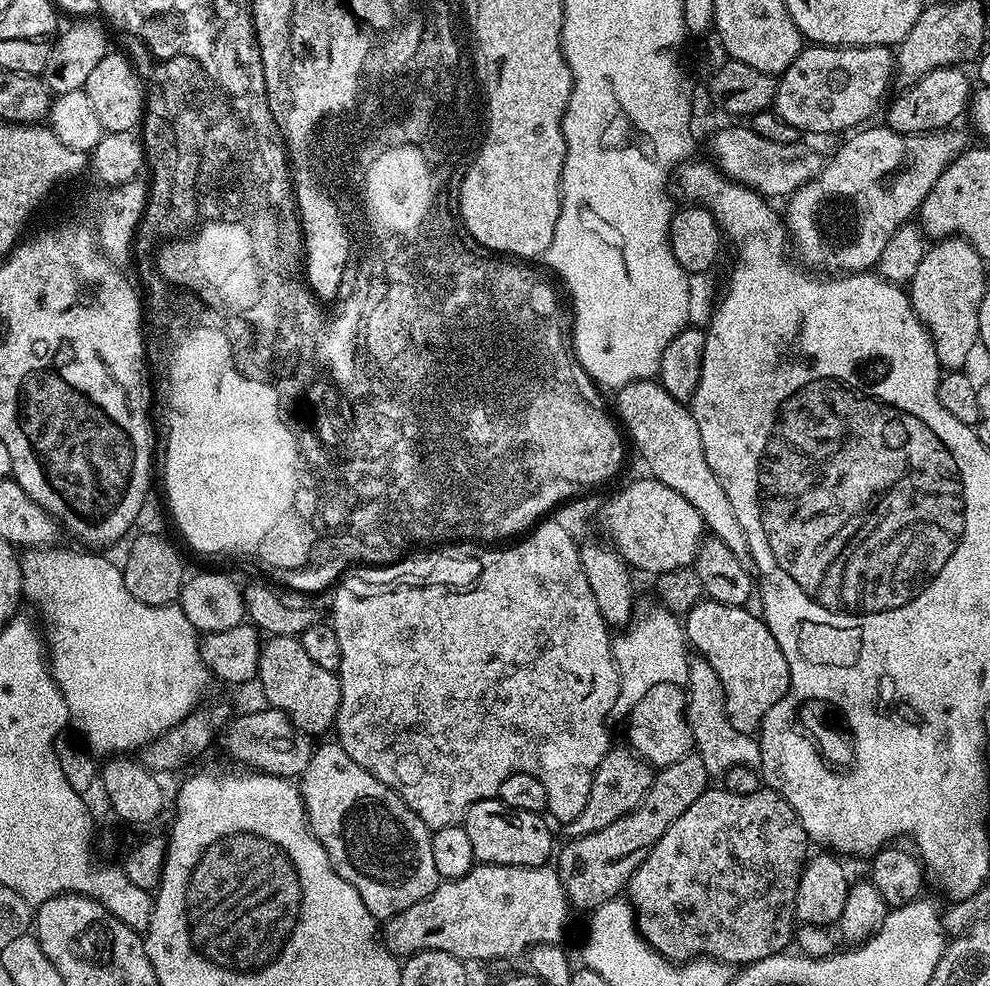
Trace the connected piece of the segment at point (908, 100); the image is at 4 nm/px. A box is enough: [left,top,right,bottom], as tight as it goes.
[887,66,970,134]

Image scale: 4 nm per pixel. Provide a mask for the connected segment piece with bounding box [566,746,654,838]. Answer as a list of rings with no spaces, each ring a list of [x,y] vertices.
[[[627,746],[609,747],[594,774],[594,782],[590,786],[590,798],[586,798],[586,806],[578,818],[566,825],[569,837],[585,836],[594,830],[602,830],[602,826],[610,826],[610,822],[618,822],[626,814],[643,804],[646,794],[652,789],[654,769],[651,764],[644,763],[631,748]]]

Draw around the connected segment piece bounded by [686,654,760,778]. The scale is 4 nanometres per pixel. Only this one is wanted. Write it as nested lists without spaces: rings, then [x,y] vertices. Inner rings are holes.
[[[699,654],[688,657],[688,682],[686,685],[688,698],[688,725],[692,731],[692,742],[695,755],[702,758],[709,777],[727,777],[733,768],[751,770],[760,767],[760,742],[755,735],[739,732],[730,726],[730,718],[726,714],[726,694],[722,690],[722,682],[718,682],[718,674],[714,674],[714,666],[706,662]]]

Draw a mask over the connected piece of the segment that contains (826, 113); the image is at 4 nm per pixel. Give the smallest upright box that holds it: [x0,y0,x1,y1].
[774,44,894,134]

